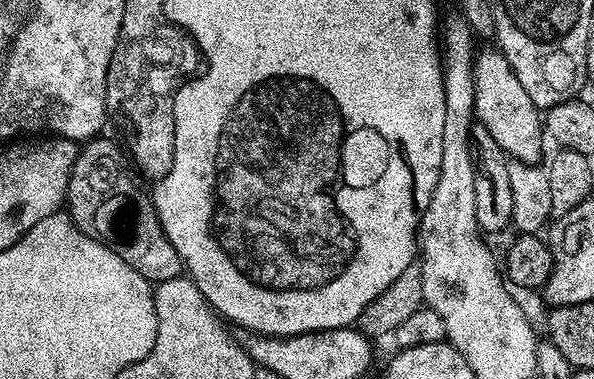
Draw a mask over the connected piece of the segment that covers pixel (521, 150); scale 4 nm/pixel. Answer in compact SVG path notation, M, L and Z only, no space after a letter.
M490 46L477 53L474 58L475 104L477 123L483 124L496 138L496 143L506 151L510 160L519 160L525 164L538 164L542 156L544 141L544 120L540 110L528 98L528 90L520 86L508 58L497 47Z

